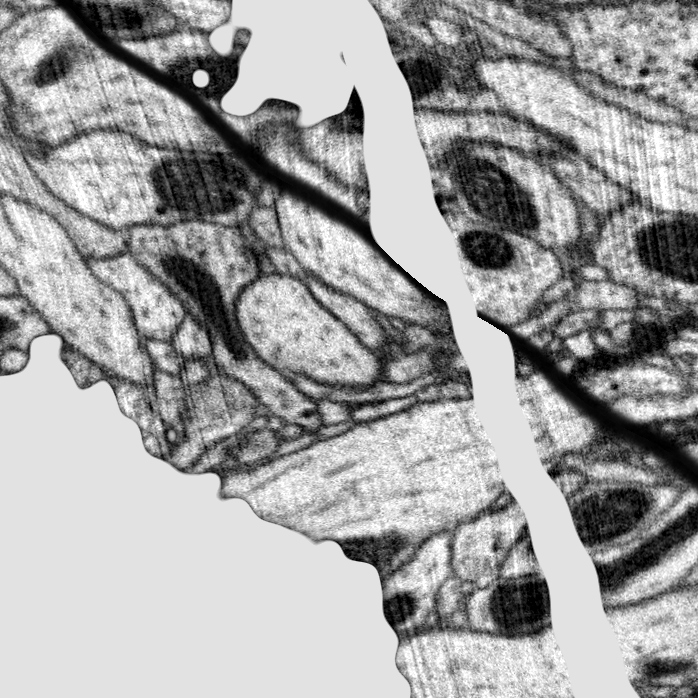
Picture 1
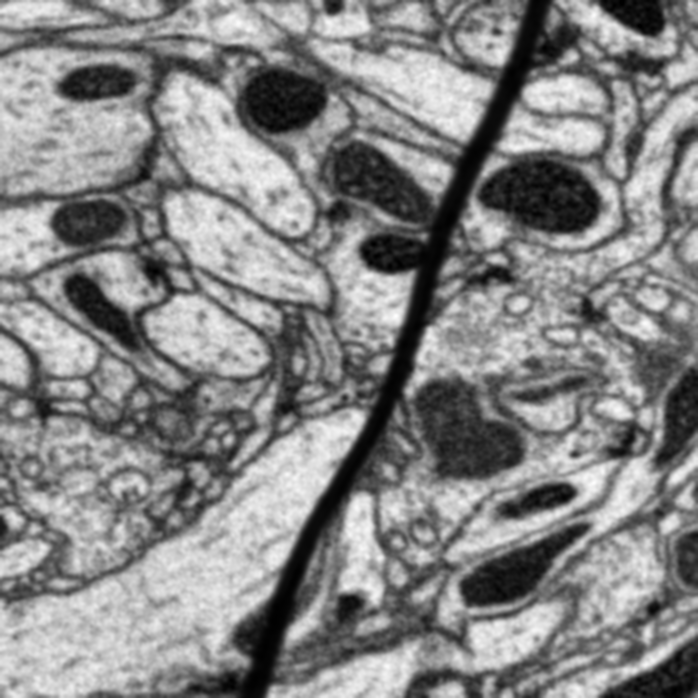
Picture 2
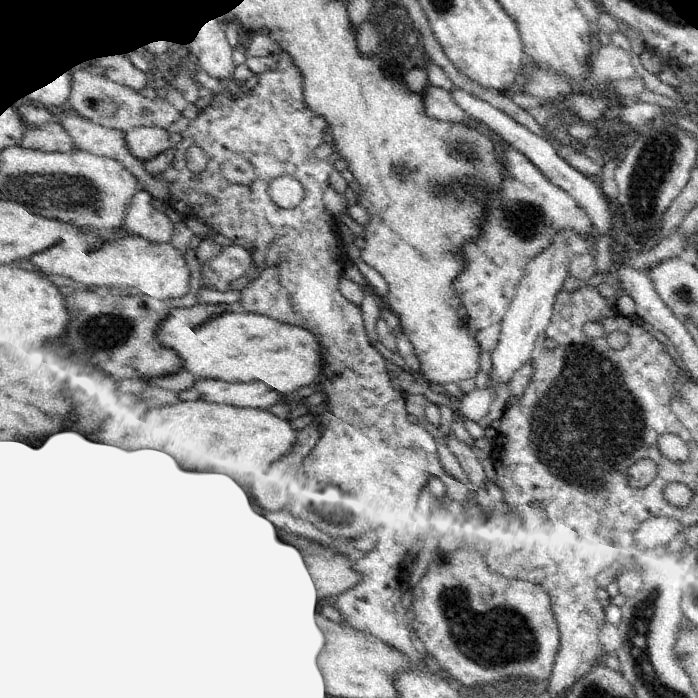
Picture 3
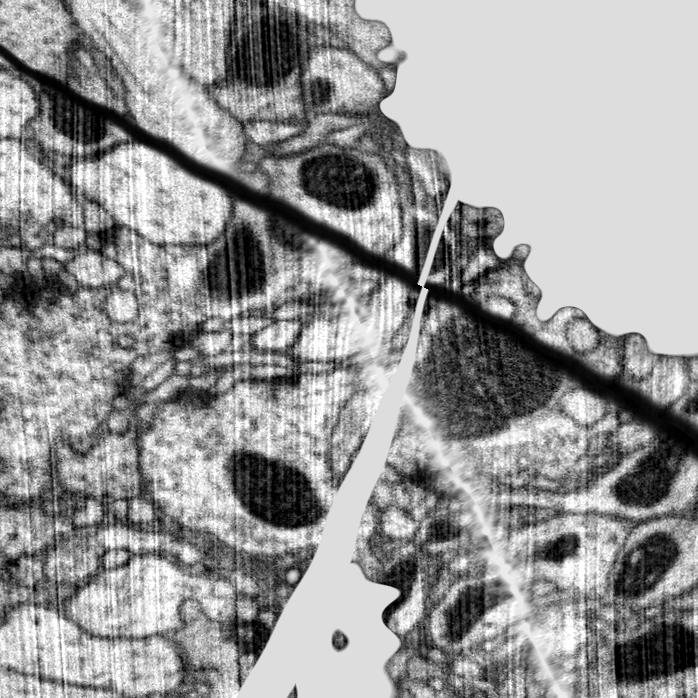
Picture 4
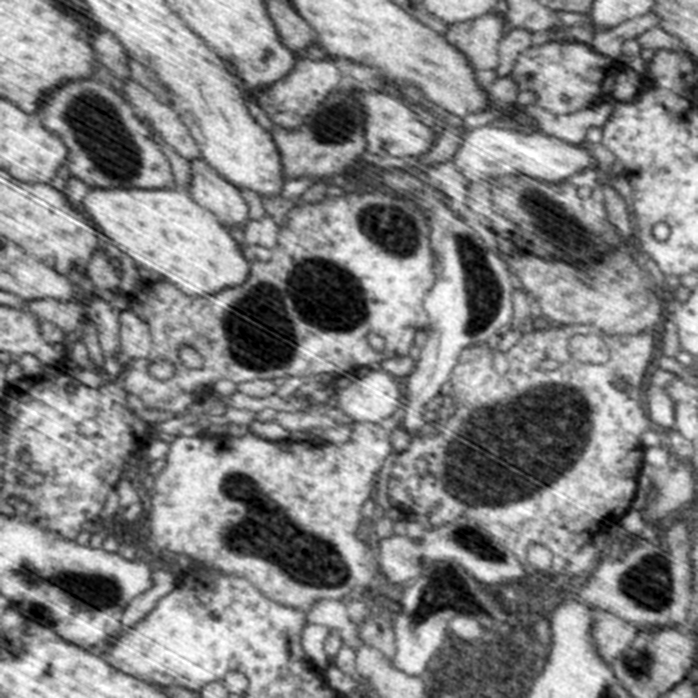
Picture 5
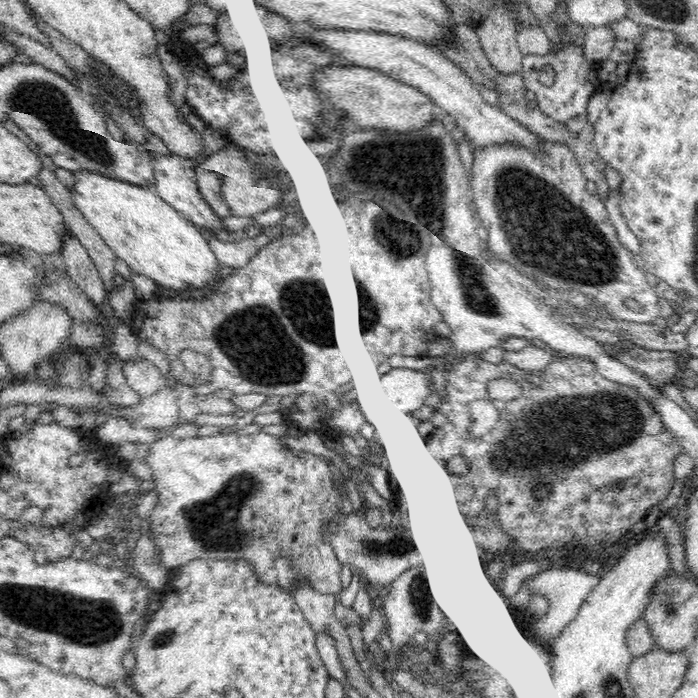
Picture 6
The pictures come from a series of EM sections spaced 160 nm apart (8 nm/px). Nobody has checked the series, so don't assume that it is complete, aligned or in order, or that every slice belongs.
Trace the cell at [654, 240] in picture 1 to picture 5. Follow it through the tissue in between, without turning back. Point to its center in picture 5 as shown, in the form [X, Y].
[619, 297]

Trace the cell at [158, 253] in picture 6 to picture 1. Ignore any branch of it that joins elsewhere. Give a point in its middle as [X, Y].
[283, 320]

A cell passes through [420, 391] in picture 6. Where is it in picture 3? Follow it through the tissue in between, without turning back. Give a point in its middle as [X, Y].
[413, 240]

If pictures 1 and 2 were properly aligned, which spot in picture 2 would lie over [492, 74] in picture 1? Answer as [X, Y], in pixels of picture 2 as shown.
[378, 72]

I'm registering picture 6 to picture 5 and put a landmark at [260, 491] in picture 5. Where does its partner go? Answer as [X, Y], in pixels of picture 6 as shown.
[272, 492]

